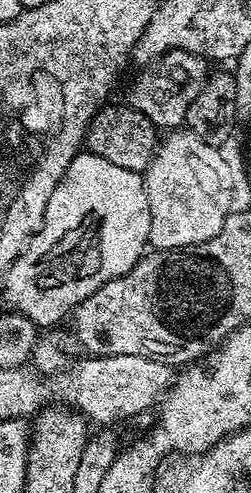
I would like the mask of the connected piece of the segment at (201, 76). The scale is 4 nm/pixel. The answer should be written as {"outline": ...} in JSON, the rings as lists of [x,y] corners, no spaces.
{"outline":[[[170,50],[169,53],[162,54],[150,68],[140,69],[143,71],[132,80],[131,87],[127,90],[126,105],[140,110],[157,128],[174,131],[186,123],[190,104],[205,89],[209,77],[207,66],[208,59],[202,54]]]}

